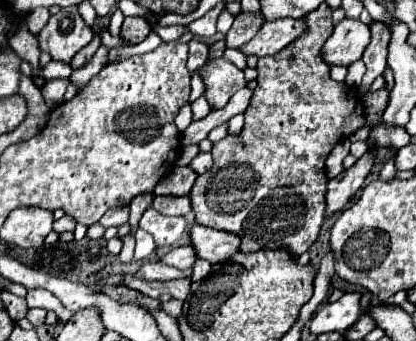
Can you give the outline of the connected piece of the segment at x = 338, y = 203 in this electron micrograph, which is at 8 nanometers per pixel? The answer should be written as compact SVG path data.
M368 148L368 152L356 160L356 164L336 178L328 180L328 194L326 194L326 214L332 216L334 212L342 210L346 202L362 188L364 178L368 176L376 158L376 148Z

